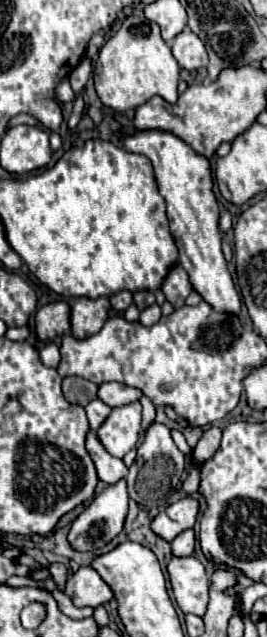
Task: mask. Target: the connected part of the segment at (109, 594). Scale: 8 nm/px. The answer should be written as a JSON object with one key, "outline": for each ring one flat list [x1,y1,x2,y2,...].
{"outline":[[79,567,71,573,63,593,71,597,75,607,99,607,113,599,113,591,93,567]]}

